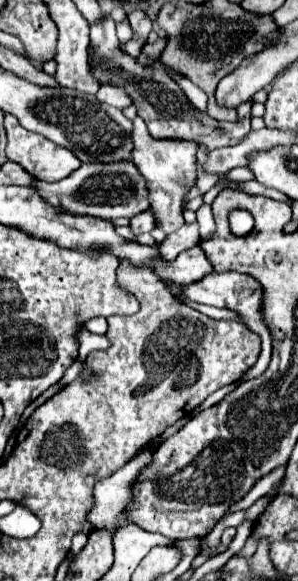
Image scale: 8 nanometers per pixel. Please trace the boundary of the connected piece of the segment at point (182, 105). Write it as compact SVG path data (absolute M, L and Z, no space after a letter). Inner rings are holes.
M106 17L106 21L102 25L94 25L90 37L92 37L90 49L94 53L94 55L90 55L92 57L92 63L90 63L92 77L100 85L112 85L112 87L124 89L132 97L132 101L134 101L134 105L138 109L138 115L146 121L148 131L150 131L152 137L192 139L196 143L204 143L212 151L216 147L226 147L226 145L240 143L251 132L250 110L253 104L252 99L236 109L238 121L234 121L234 123L230 123L230 121L214 121L206 113L198 113L194 107L190 107L186 95L170 79L170 75L166 75L164 71L156 71L156 69L146 67L146 65L140 65L136 57L124 53L120 49L120 41L116 37L116 29L114 29L112 19Z

